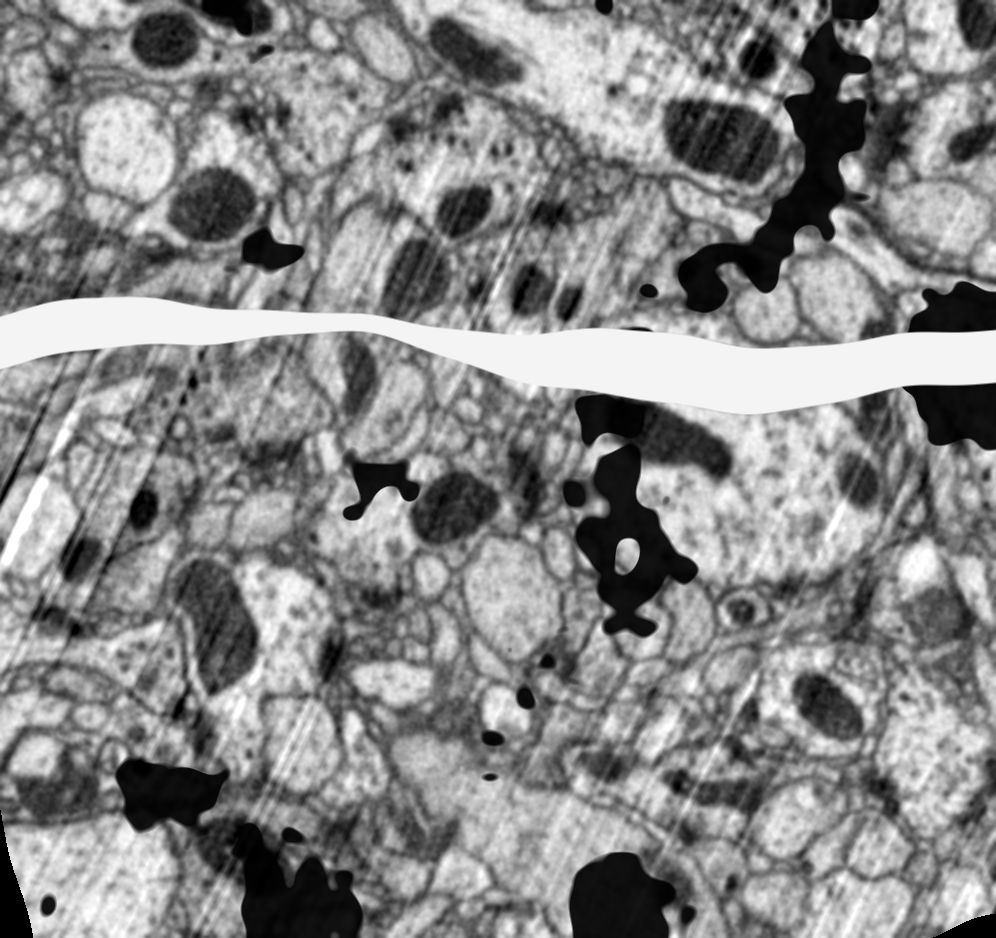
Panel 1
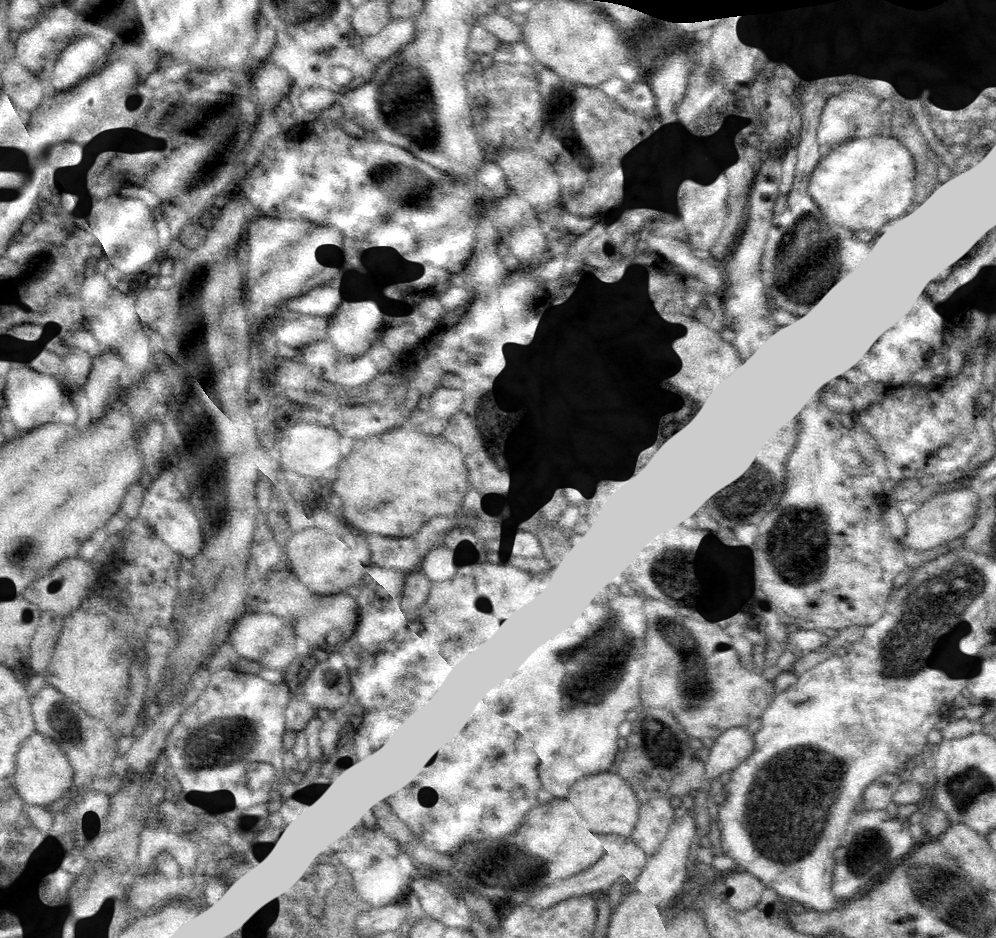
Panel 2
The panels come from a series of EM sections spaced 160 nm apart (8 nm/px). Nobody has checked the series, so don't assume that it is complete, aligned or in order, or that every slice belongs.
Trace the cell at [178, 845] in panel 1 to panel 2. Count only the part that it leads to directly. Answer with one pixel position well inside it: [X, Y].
[234, 82]

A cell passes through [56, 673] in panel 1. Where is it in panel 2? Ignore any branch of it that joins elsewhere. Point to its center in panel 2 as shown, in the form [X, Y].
[398, 33]

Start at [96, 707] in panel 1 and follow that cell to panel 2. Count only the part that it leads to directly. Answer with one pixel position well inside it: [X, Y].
[367, 20]

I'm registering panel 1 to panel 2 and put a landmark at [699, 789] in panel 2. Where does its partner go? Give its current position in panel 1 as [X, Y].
[728, 230]

